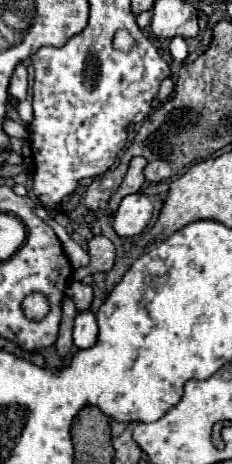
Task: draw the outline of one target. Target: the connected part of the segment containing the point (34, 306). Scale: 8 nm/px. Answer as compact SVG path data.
M30 293L30 295L24 299L22 307L24 307L26 317L30 317L30 319L42 319L42 317L48 313L48 301L46 301L46 297L40 295L40 293Z

